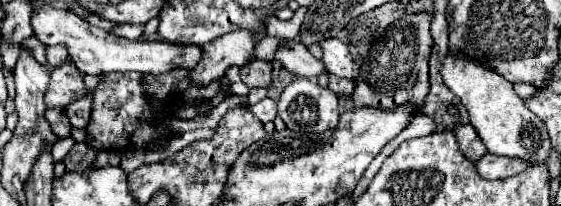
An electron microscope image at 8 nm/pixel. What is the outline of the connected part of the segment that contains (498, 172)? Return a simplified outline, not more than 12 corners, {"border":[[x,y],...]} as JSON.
{"border":[[484,154],[474,166],[486,180],[516,176],[524,160]]}

